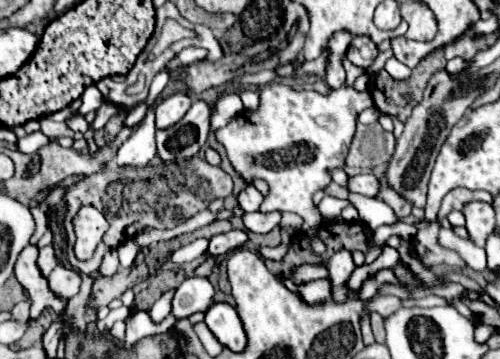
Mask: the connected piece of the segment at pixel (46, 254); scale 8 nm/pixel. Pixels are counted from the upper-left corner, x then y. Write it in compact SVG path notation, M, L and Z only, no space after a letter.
M52 245L40 249L40 253L38 253L38 269L40 269L40 273L44 273L44 277L46 277L56 265L58 265L58 261L56 261L56 257L54 257Z

